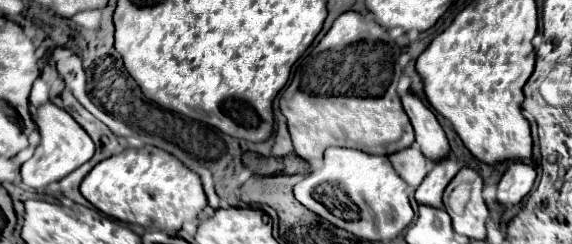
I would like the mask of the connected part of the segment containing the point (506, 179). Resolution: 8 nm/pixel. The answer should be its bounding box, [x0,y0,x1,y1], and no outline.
[496,160,536,206]

